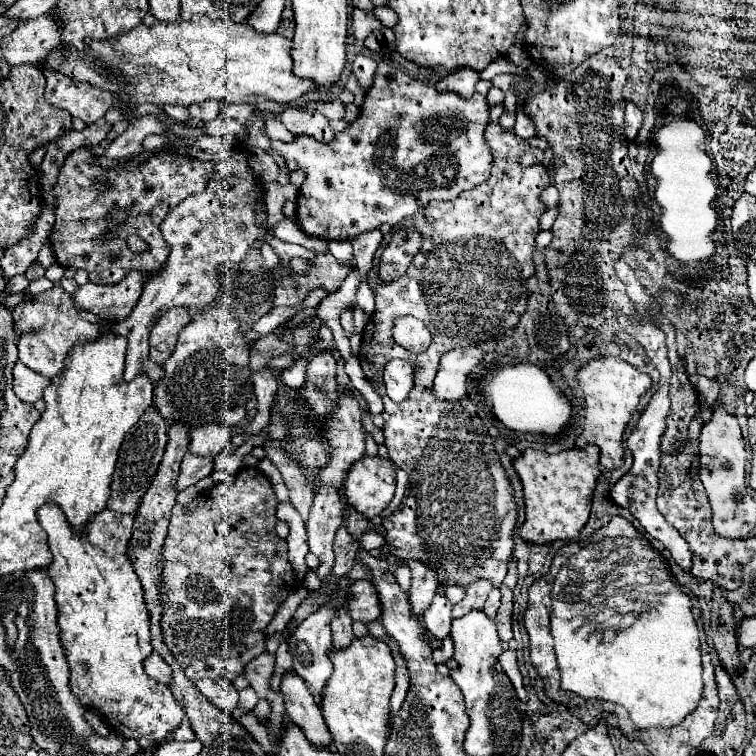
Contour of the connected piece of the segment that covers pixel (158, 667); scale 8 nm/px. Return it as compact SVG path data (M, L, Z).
M152 651L152 655L148 655L144 661L142 661L142 665L144 665L144 671L146 671L146 675L150 675L152 679L156 679L158 683L170 683L170 679L172 679L172 671L170 671L170 665L156 653L156 651Z

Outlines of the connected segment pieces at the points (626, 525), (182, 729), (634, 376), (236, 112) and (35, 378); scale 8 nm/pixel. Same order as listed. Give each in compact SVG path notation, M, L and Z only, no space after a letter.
M614 515L610 519L610 523L604 525L600 531L604 537L628 537L628 539L632 539L638 535L638 531L632 527L632 523L620 515Z
M182 721L182 725L172 733L172 739L174 739L174 741L194 741L196 735L194 735L192 727L190 727L186 721Z
M594 357L584 363L576 371L578 385L586 399L586 435L576 439L576 447L584 447L594 443L600 447L600 465L604 469L616 469L622 465L622 435L632 417L638 409L640 397L650 389L652 381L646 373L638 371L630 363L622 361L620 357Z
M234 105L234 107L222 107L222 115L228 115L232 119L238 119L240 123L244 123L250 115L254 115L254 107L252 105Z
M20 361L14 365L12 373L14 373L14 393L26 403L34 403L42 399L42 389L50 385L50 379L38 375L36 371L30 371L30 367L26 367Z

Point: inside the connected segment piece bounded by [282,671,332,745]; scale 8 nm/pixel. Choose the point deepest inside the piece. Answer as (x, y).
(300, 705)

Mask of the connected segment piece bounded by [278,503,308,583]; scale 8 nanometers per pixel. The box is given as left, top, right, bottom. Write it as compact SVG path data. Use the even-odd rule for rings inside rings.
M280 503L278 505L278 519L284 519L290 525L290 535L288 535L288 561L294 567L296 573L296 581L302 583L308 565L304 561L306 553L308 553L308 543L306 543L306 529L304 529L304 521L302 517L292 509L290 503Z

